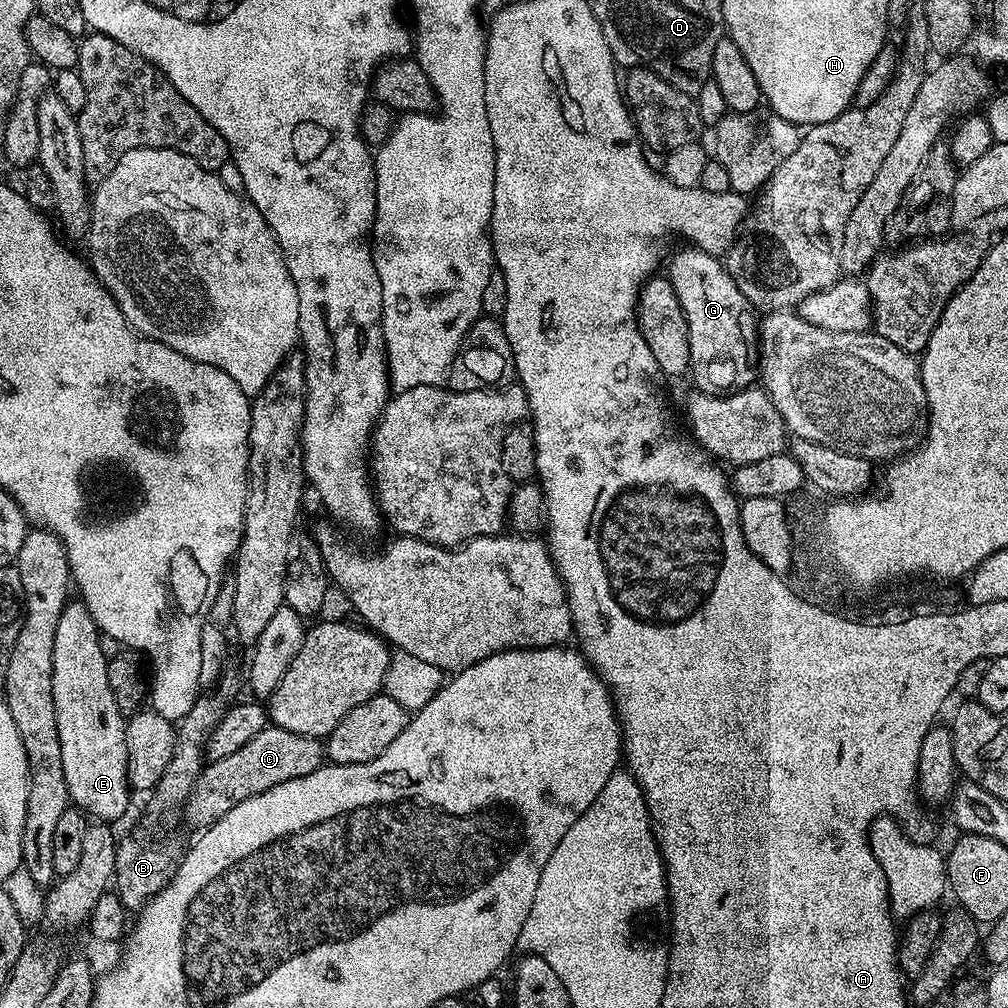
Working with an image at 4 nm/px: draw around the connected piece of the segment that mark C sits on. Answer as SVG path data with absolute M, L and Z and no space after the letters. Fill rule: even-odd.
M275 726L266 727L262 734L254 734L242 750L234 750L234 754L226 754L226 758L205 763L186 801L188 820L199 826L212 824L234 810L238 802L262 794L282 782L290 782L290 778L302 778L322 767L325 760L325 745L317 737L290 734L290 730Z

